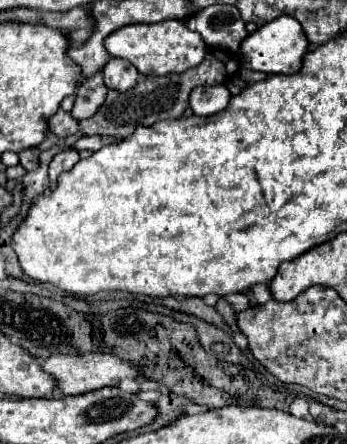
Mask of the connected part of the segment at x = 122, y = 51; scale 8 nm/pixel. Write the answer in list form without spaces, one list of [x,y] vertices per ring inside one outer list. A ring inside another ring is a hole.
[[[167,19],[153,25],[125,25],[113,31],[105,39],[105,49],[111,57],[121,57],[131,61],[141,75],[169,75],[169,73],[183,73],[191,67],[197,67],[207,53],[207,45],[195,31],[189,31],[183,21]]]

